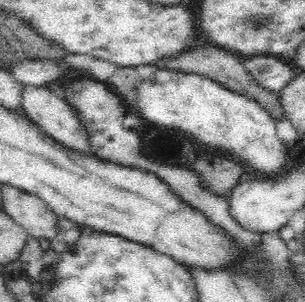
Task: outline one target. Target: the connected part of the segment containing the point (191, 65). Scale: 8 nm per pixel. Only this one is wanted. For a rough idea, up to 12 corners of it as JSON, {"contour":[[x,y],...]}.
{"contour":[[210,44],[159,65],[195,73],[261,104],[284,120],[277,91],[263,89],[242,57]]}

